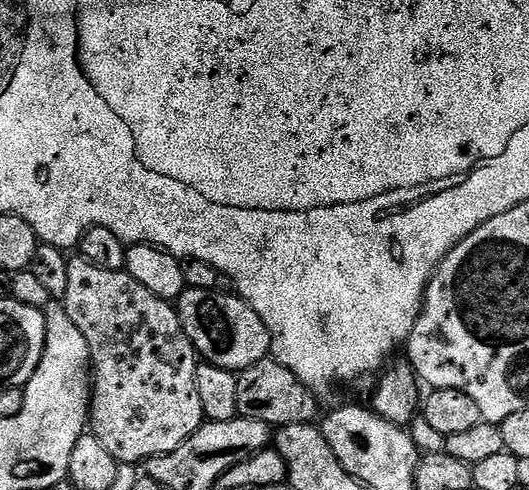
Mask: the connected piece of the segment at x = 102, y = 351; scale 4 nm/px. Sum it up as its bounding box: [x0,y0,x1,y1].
[62,256,206,466]

